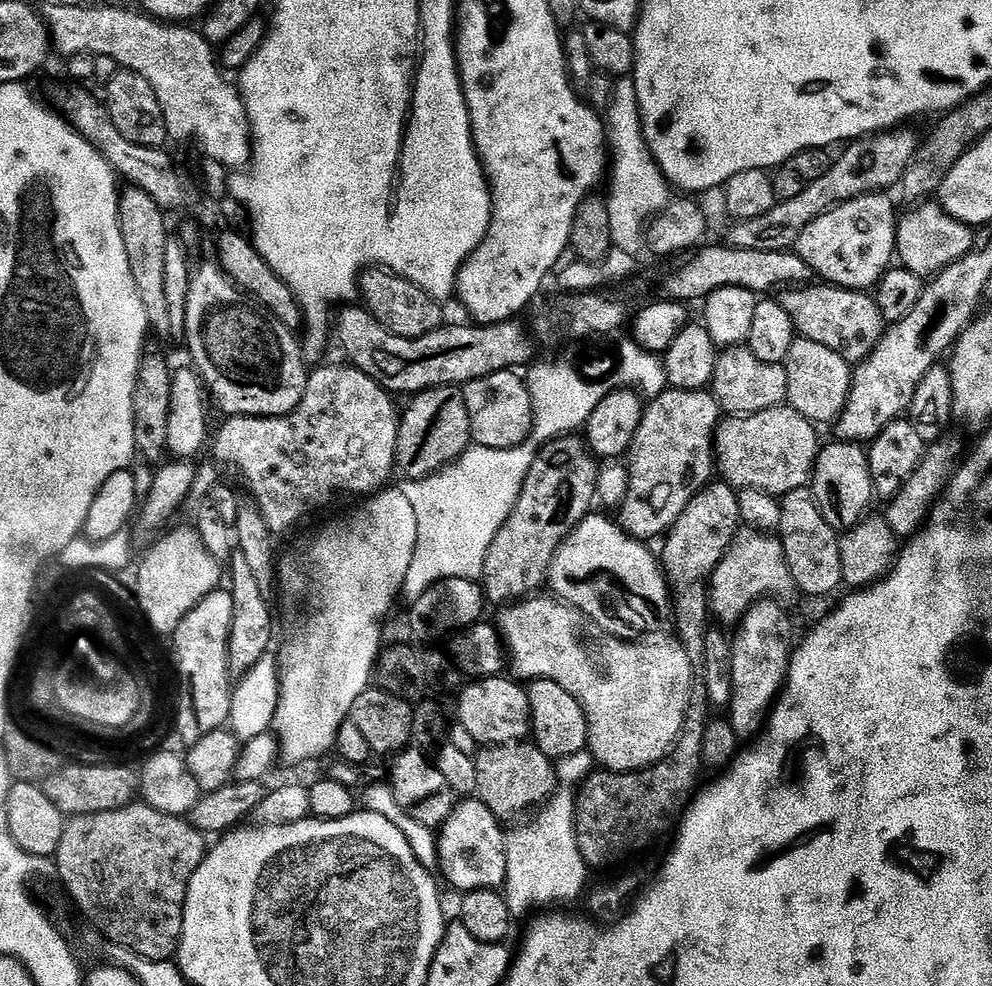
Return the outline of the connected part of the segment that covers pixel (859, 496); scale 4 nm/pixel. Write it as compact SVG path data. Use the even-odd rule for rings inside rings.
M856 442L835 443L825 443L816 453L816 467L812 469L810 487L822 518L826 518L831 528L847 530L863 520L871 509L868 507L874 503L874 493L867 451Z

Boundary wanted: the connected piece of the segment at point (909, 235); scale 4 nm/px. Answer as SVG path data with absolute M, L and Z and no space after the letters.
M920 202L908 213L899 217L896 226L896 251L899 263L909 268L913 274L921 278L931 278L943 268L958 262L972 249L974 232L969 225L941 208L936 202Z

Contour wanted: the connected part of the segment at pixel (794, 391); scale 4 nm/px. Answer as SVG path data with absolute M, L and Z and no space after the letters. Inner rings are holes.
M796 338L783 362L788 379L787 403L798 414L817 426L839 421L840 412L848 401L848 391L852 388L853 365L842 358L842 354L834 354L830 346L822 346L822 342Z

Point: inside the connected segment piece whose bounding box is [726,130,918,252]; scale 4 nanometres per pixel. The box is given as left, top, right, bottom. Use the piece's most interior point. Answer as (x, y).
(870, 165)

